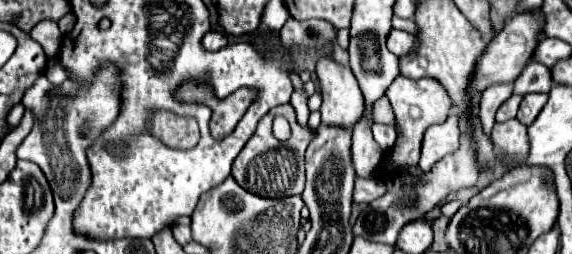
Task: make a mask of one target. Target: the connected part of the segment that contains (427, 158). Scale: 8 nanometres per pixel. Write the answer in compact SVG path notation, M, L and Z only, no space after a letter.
M450 114L444 124L430 126L424 134L422 142L422 156L418 166L428 172L436 162L440 162L444 156L458 150L460 142L460 128L458 128L458 116Z

